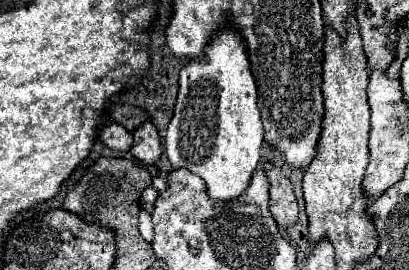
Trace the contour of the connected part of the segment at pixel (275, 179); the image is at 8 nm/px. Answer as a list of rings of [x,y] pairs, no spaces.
[[[271,160],[261,162],[267,178],[269,178],[269,206],[271,214],[281,228],[297,222],[297,200],[293,196],[293,186],[287,178],[287,172],[275,166]]]

